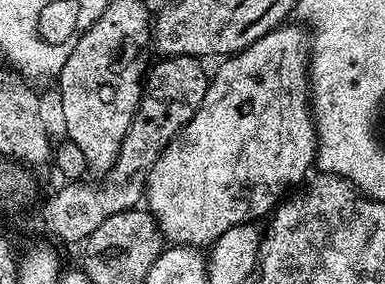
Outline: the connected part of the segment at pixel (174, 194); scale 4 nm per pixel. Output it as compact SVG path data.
M288 25L277 26L275 30L270 31L266 36L262 36L254 44L250 44L244 50L239 50L237 54L225 57L217 65L221 66L217 68L216 74L214 70L211 75L206 88L206 96L202 96L202 104L198 108L198 112L194 112L192 119L177 132L174 140L170 140L170 144L160 153L158 160L150 168L148 183L144 185L146 209L156 219L156 226L159 227L165 243L174 246L211 247L212 243L218 240L218 236L222 236L222 232L230 232L230 228L235 226L259 223L259 218L261 220L267 219L272 211L280 205L285 195L293 188L299 187L309 177L316 160L316 123L310 105L310 79L308 76L310 38L303 25Z

